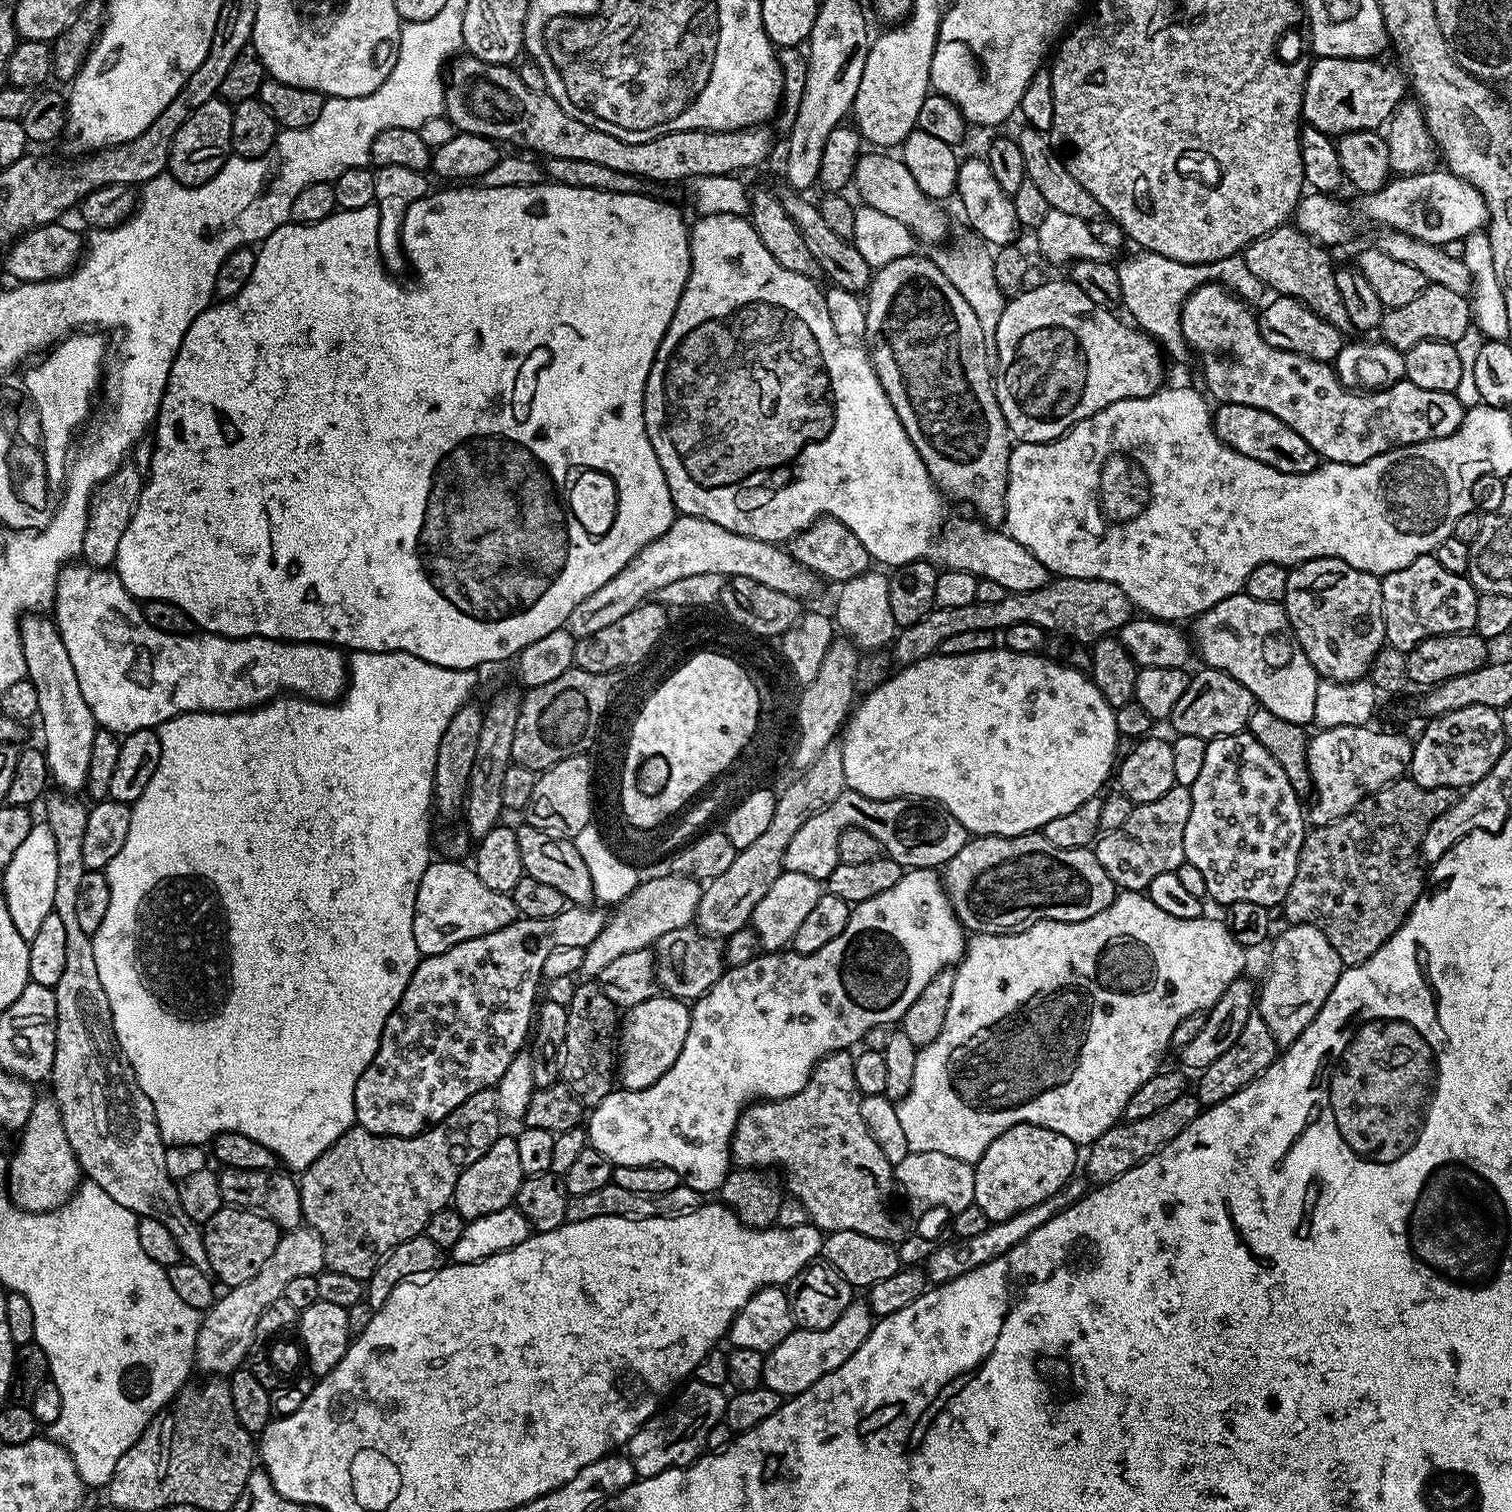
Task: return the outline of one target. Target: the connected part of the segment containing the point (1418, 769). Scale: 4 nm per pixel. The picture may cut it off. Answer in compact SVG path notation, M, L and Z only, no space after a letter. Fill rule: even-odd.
M1466 706L1427 721L1424 736L1415 737L1410 769L1417 784L1425 786L1467 786L1486 778L1506 747L1502 718L1490 706Z

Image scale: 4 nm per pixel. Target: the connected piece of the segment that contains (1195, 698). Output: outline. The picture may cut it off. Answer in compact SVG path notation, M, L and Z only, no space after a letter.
M1201 667L1197 676L1193 675L1186 686L1186 694L1178 698L1170 717L1173 733L1181 736L1201 736L1203 740L1213 740L1215 736L1229 736L1247 729L1250 714L1258 706L1256 699L1230 674L1219 672L1217 668Z

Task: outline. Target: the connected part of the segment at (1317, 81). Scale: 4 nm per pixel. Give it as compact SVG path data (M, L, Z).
M1319 57L1308 70L1304 83L1303 119L1307 127L1339 138L1346 132L1370 132L1387 125L1392 113L1405 99L1406 76L1395 63L1379 64L1379 59L1349 60Z

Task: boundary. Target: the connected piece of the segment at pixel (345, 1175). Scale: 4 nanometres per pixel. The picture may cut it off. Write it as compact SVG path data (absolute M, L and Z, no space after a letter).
M483 1088L478 1090L478 1094L470 1094L470 1098L466 1098L466 1102L462 1102L462 1106L450 1110L450 1114L446 1114L446 1118L442 1118L440 1123L432 1125L431 1128L425 1128L424 1131L416 1136L380 1136L377 1133L370 1133L359 1126L348 1128L346 1134L342 1134L342 1138L338 1138L338 1142L330 1145L306 1171L299 1173L298 1176L304 1224L314 1229L322 1238L324 1243L324 1263L327 1271L346 1274L349 1278L358 1278L365 1282L369 1280L381 1260L394 1250L394 1246L421 1235L424 1227L430 1222L430 1218L434 1214L438 1214L438 1210L449 1207L454 1194L454 1186L458 1182L462 1170L466 1170L466 1166L470 1166L470 1162L478 1162L478 1158L482 1158L482 1154L486 1154L486 1150L490 1150L490 1146L494 1146L496 1139L502 1135L500 1123L502 1123L502 1117L500 1115L500 1107L496 1101L496 1093L492 1088Z

